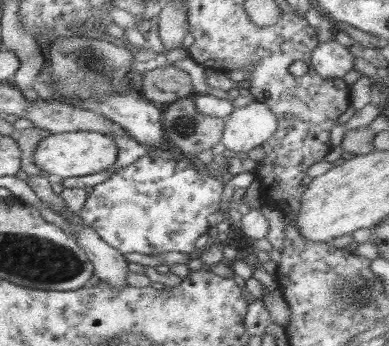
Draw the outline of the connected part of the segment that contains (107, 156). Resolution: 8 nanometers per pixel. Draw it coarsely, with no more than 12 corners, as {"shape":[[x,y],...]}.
{"shape":[[90,130],[42,138],[34,152],[57,179],[109,170],[113,137]]}

